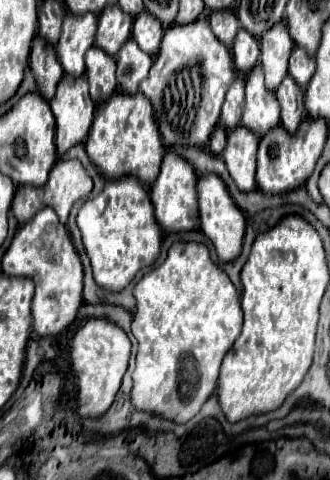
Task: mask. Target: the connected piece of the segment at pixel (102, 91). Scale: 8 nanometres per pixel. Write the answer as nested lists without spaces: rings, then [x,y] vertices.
[[[93,46],[87,54],[85,54],[85,74],[89,80],[89,88],[91,88],[91,98],[95,102],[103,102],[107,100],[115,88],[115,58],[105,54],[105,50]]]

